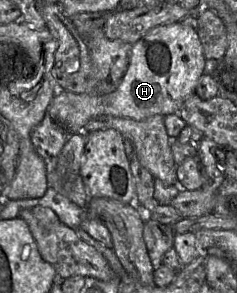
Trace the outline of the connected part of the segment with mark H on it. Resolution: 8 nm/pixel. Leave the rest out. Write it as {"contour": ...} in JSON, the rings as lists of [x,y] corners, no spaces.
{"contour":[[[182,22],[157,26],[132,45],[128,69],[115,91],[100,95],[58,90],[47,113],[69,134],[83,131],[90,120],[103,116],[144,120],[154,115],[178,114],[184,101],[195,93],[205,62],[194,28]]]}

